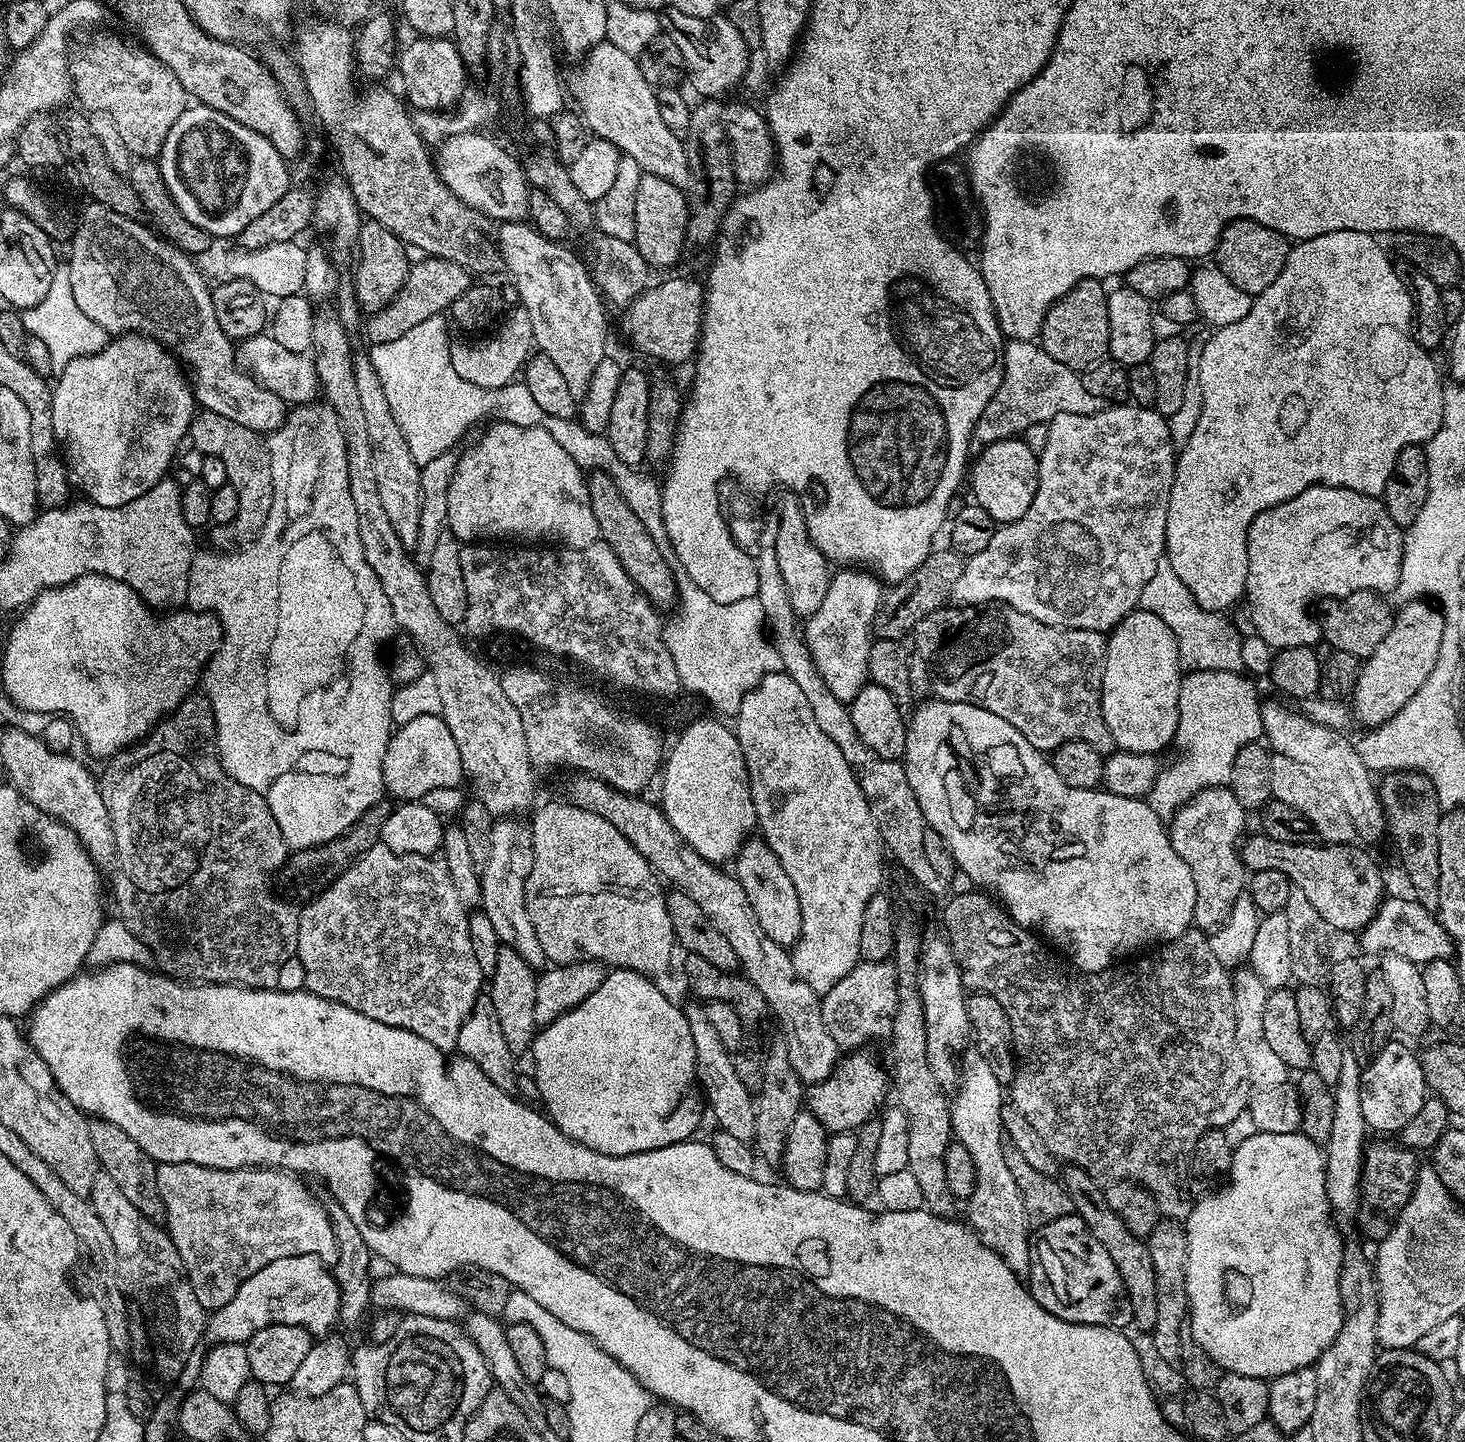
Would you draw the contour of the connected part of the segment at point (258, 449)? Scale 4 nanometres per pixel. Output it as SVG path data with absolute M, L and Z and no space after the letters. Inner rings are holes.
M201 411L192 421L190 444L197 448L200 456L217 456L222 458L228 471L228 483L238 490L238 514L234 522L217 524L211 530L211 547L216 550L228 550L235 540L248 542L259 536L272 515L274 502L274 486L272 485L272 467L268 457L268 445L265 437L246 426L238 426L238 422L230 422L230 418L222 418L213 412Z

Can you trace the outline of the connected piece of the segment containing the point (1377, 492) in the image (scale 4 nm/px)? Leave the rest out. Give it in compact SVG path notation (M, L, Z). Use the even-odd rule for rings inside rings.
M1338 230L1330 234L1322 234L1318 238L1310 238L1309 240L1301 240L1293 243L1288 249L1288 257L1284 263L1282 274L1278 274L1278 278L1274 278L1274 282L1270 282L1270 286L1266 286L1266 290L1262 290L1255 296L1250 306L1250 314L1246 314L1246 318L1242 318L1239 322L1230 322L1230 326L1222 326L1215 329L1204 341L1204 349L1202 350L1202 366L1198 366L1198 378L1200 379L1200 397L1202 398L1202 406L1198 414L1198 426L1194 426L1194 434L1190 434L1188 443L1179 449L1176 457L1176 473L1174 474L1174 486L1170 490L1170 510L1166 518L1166 534L1164 535L1164 547L1166 549L1166 558L1170 562L1170 566L1174 570L1174 574L1178 574L1178 578L1182 578L1182 582L1186 582L1186 590L1190 590L1190 594L1194 594L1194 598L1198 602L1198 606L1202 606L1211 612L1223 613L1224 608L1228 608L1236 599L1241 599L1244 596L1244 587L1246 586L1246 570L1248 569L1248 531L1254 522L1254 518L1260 512L1270 510L1274 506L1278 506L1282 502L1286 502L1290 498L1294 498L1298 494L1302 494L1302 490L1306 490L1311 484L1325 484L1331 488L1349 488L1355 492L1361 492L1367 496L1383 497L1386 486L1392 477L1394 466L1398 462L1398 454L1402 454L1402 450L1408 444L1418 444L1421 446L1427 445L1430 438L1434 438L1434 434L1438 434L1438 430L1442 426L1442 414L1444 413L1444 393L1446 384L1440 381L1440 372L1436 369L1436 364L1431 360L1429 349L1423 348L1414 335L1414 309L1412 307L1412 295L1406 290L1406 286L1402 286L1402 282L1398 282L1398 274L1396 273L1396 265L1384 253L1384 248L1379 244L1377 237L1371 232L1355 232L1354 230Z

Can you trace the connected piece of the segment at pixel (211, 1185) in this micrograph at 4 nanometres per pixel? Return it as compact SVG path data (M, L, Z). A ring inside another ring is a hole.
M194 1162L157 1163L158 1194L164 1203L166 1231L184 1263L190 1286L206 1310L230 1302L235 1292L252 1274L275 1259L315 1255L327 1266L338 1262L338 1238L328 1221L328 1210L308 1193L303 1179L275 1168L235 1168L218 1170Z

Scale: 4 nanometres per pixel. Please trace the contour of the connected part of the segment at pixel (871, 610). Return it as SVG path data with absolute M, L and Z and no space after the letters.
M860 566L845 567L837 576L835 573L829 579L826 598L822 598L822 606L818 606L816 613L807 617L803 625L804 641L812 655L816 673L822 678L826 690L830 690L830 694L834 694L834 698L839 700L851 702L858 694L858 690L862 690L864 685L869 683L868 655L874 639L876 612L880 609L882 599L880 587L882 587L881 581L871 571Z

